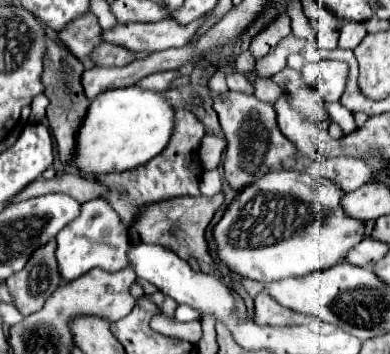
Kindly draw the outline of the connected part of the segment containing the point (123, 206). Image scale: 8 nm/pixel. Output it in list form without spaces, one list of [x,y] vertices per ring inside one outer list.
[[[175,109],[177,119],[187,119],[187,121],[177,121],[173,129],[173,137],[167,143],[167,147],[149,163],[129,171],[129,173],[111,173],[111,175],[99,175],[101,183],[109,187],[109,203],[111,207],[121,215],[125,225],[129,227],[131,239],[137,239],[137,233],[131,229],[131,223],[135,221],[137,213],[145,203],[155,203],[163,201],[169,197],[181,197],[181,195],[199,195],[199,179],[201,179],[201,163],[197,157],[199,143],[205,135],[203,123],[187,109]]]

